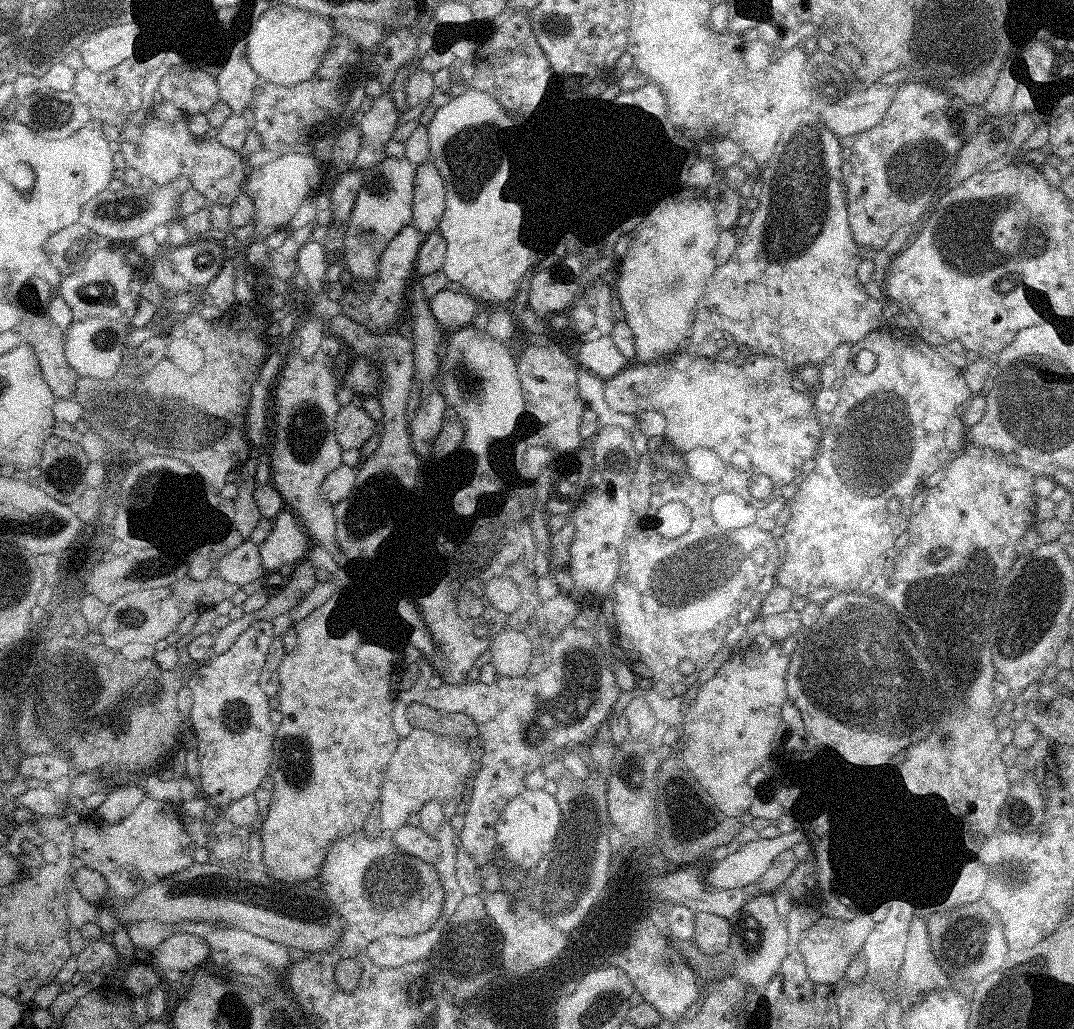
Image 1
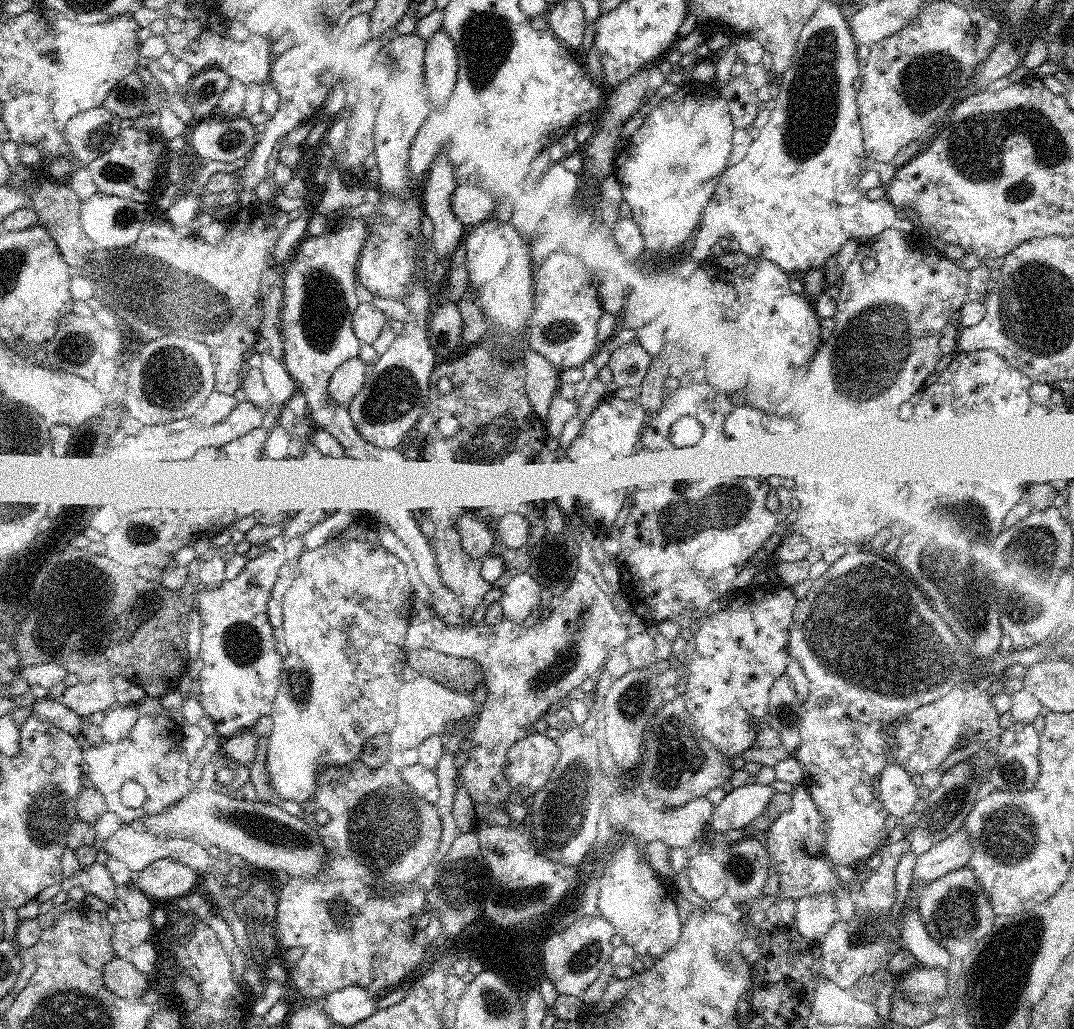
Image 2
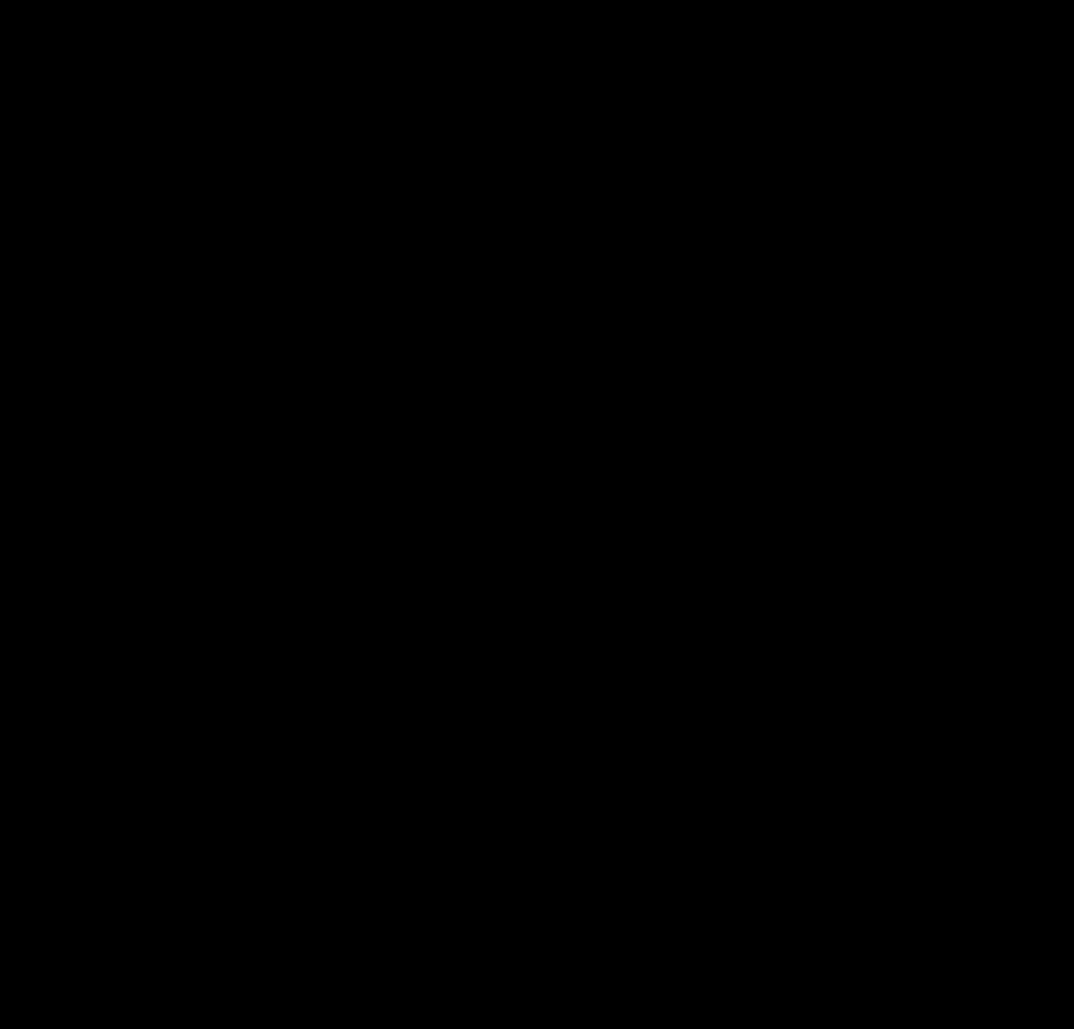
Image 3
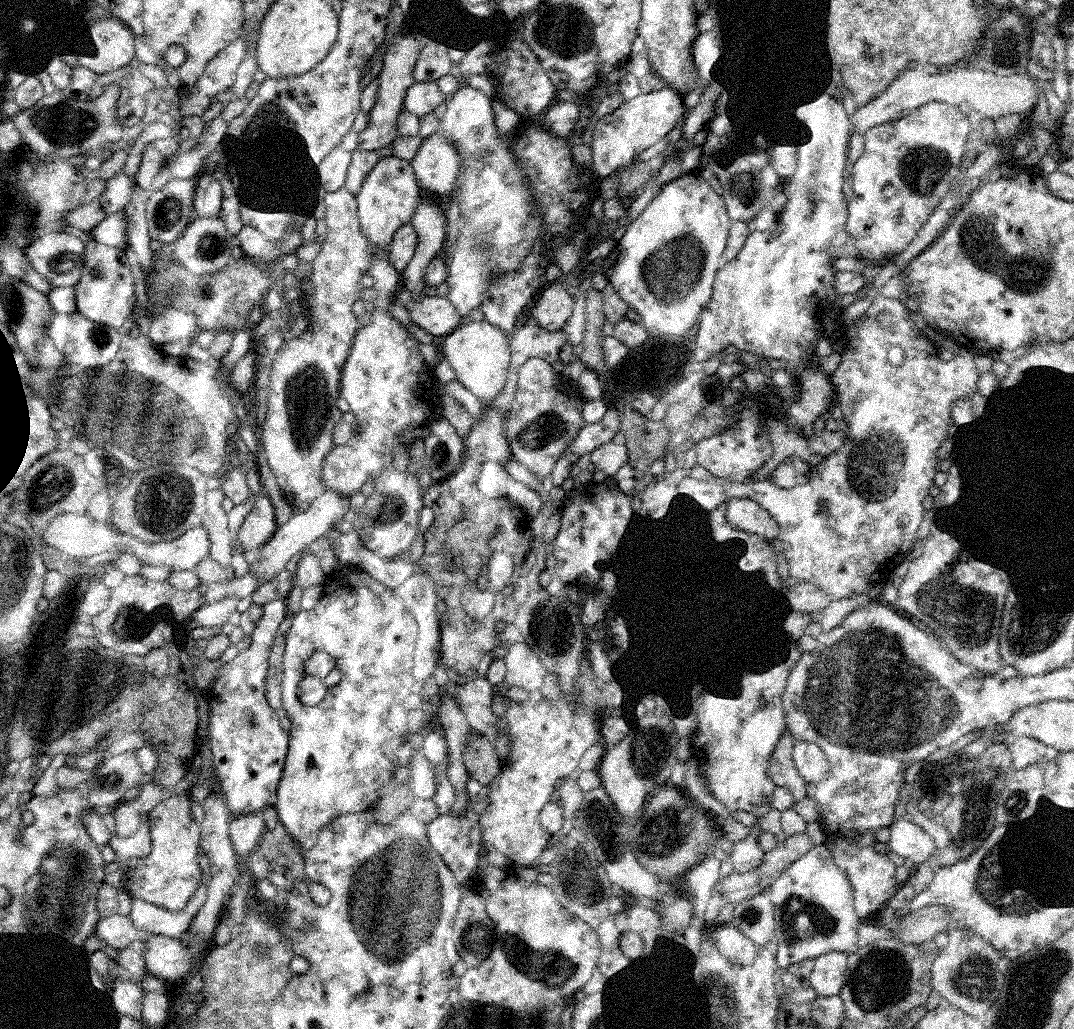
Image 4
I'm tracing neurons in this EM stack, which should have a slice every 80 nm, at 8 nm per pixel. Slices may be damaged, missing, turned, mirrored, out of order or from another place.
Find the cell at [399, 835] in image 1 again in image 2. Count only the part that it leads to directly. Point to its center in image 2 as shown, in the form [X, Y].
[425, 782]

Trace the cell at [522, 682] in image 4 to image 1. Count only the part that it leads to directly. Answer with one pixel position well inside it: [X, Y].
[512, 652]

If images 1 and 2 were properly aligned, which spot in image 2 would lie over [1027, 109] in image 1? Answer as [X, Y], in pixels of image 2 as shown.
[1042, 25]

